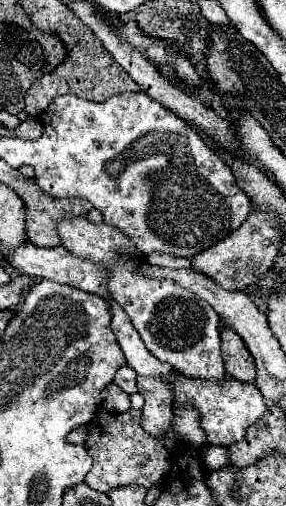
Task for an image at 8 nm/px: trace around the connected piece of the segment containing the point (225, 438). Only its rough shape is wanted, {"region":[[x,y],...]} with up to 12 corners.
{"region":[[180,376],[174,408],[200,410],[208,444],[244,438],[266,412],[254,384]]}

